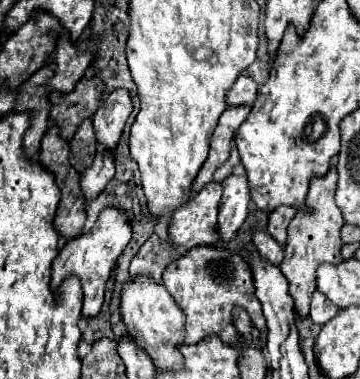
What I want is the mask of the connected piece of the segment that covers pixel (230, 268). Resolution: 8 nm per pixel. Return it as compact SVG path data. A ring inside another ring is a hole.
M197 246L163 270L163 284L187 316L185 344L197 344L205 336L219 336L231 346L239 344L231 316L233 306L243 306L249 312L253 326L261 332L261 344L265 344L265 318L261 316L261 304L253 296L253 274L249 274L249 264L241 254L221 246Z

